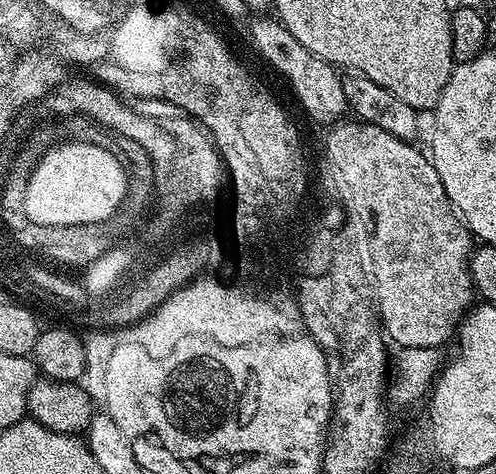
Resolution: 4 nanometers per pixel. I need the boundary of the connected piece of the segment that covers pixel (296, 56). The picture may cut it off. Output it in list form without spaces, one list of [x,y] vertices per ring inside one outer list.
[[[279,21],[274,24],[255,24],[255,37],[263,54],[267,55],[276,67],[287,72],[282,82],[291,86],[292,93],[299,98],[300,105],[307,110],[307,115],[313,122],[334,125],[346,116],[343,114],[348,114],[343,75],[334,63],[326,63],[321,57],[309,53],[309,49],[305,49],[305,45],[301,45],[301,41],[297,41],[297,37],[293,37],[293,33],[289,33],[289,29],[285,29]]]

